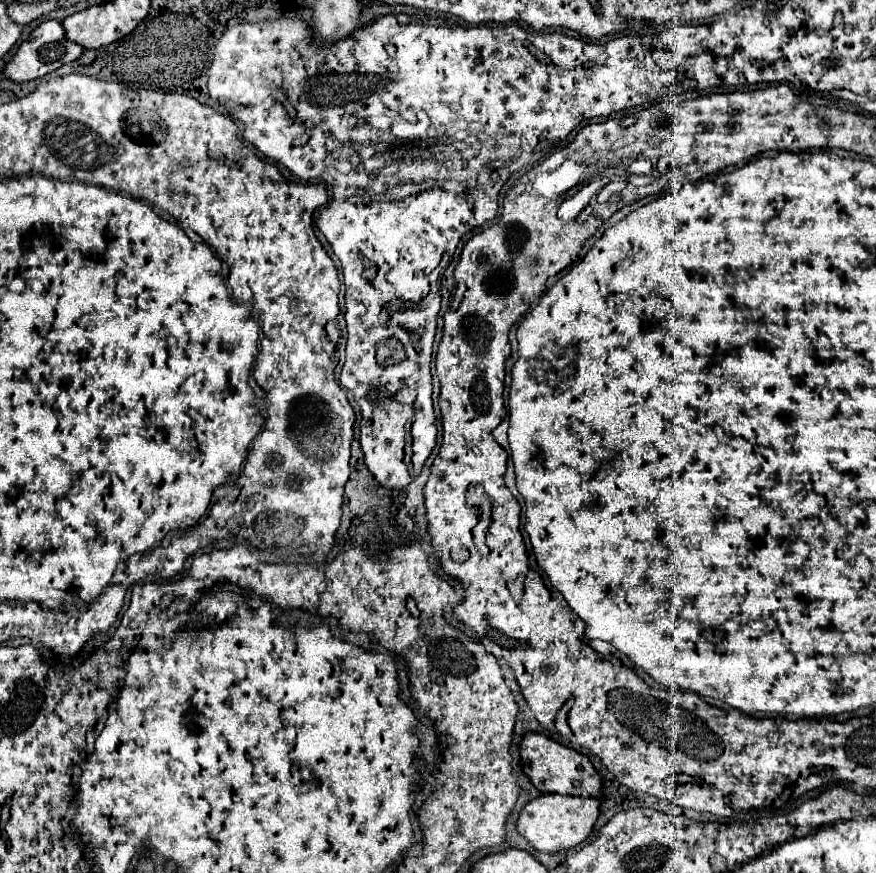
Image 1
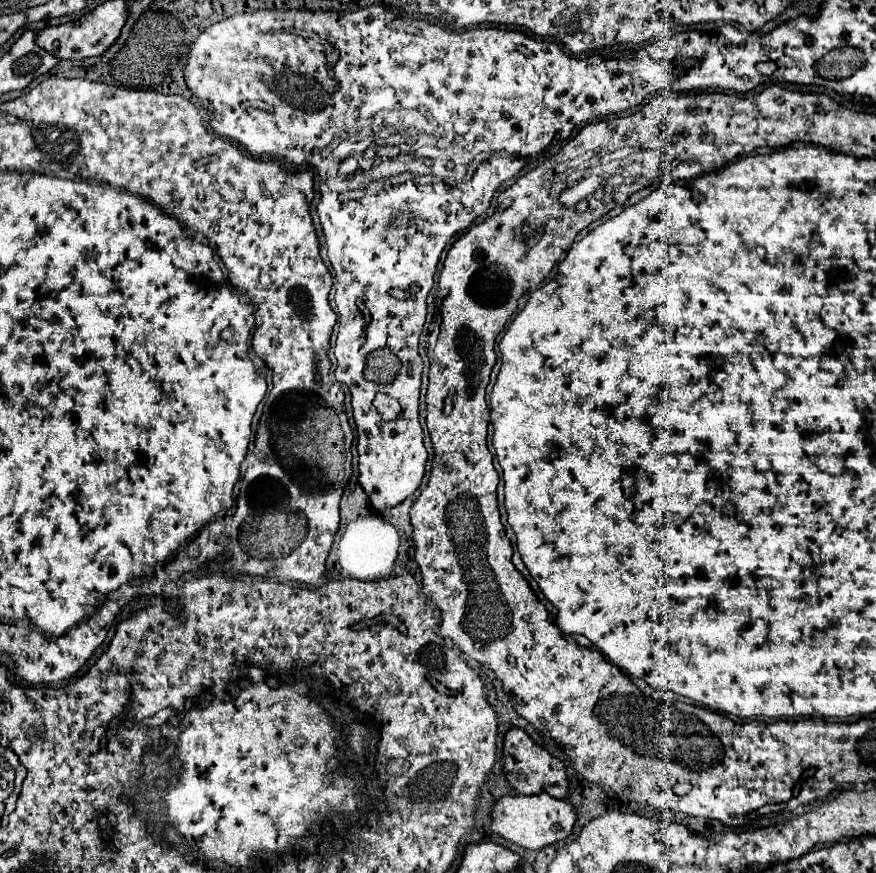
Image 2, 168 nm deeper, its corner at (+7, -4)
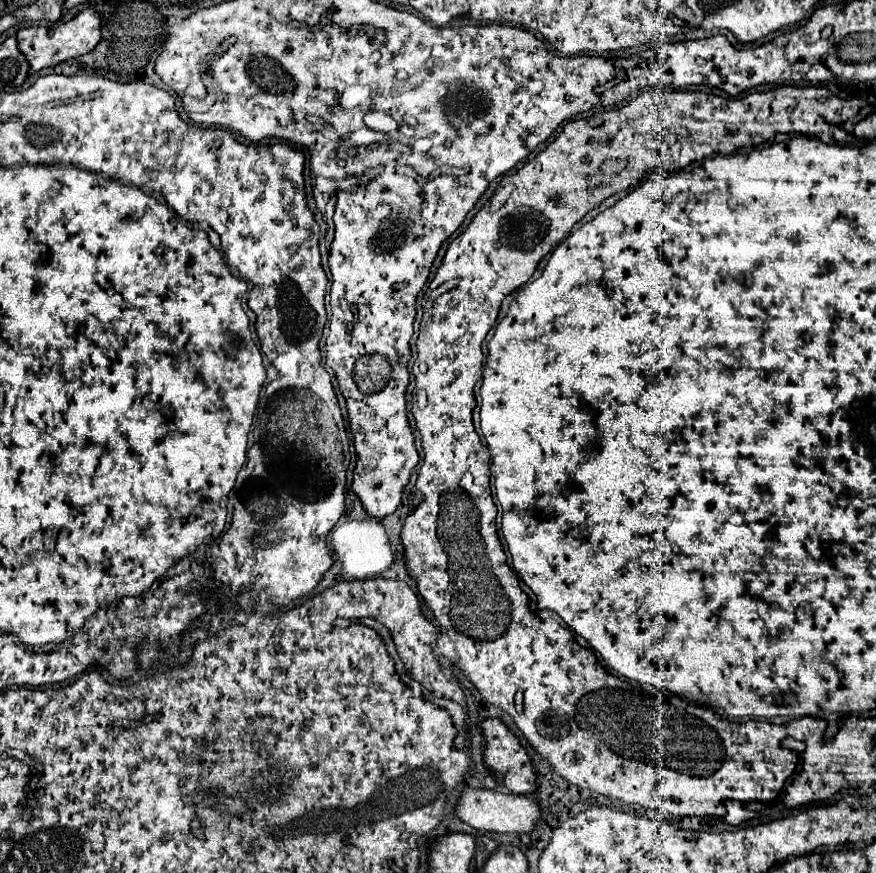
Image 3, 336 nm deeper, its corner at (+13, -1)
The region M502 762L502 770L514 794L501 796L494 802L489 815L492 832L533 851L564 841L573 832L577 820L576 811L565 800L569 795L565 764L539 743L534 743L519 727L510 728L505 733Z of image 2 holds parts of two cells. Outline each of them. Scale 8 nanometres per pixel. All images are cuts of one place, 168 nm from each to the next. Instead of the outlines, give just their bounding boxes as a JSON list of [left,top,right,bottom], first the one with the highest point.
[[502,727,569,799],[490,794,577,850]]

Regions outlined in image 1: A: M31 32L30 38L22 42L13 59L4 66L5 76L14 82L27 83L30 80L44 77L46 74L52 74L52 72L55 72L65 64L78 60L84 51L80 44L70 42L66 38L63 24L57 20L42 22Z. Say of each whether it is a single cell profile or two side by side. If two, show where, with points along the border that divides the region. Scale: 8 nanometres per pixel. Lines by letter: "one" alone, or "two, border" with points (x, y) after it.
A: one

